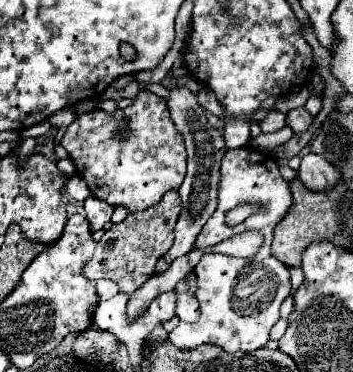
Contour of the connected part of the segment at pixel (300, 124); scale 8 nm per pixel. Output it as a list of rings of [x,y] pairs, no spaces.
[[[303,107],[287,113],[287,125],[293,129],[293,133],[303,133],[311,123],[313,123],[313,117]]]

